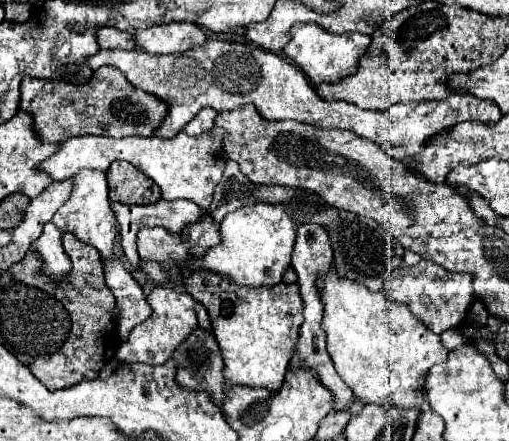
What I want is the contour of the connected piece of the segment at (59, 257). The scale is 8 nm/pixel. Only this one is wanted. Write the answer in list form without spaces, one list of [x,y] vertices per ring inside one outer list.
[[[47,223],[41,237],[33,241],[31,251],[43,261],[41,271],[49,279],[65,279],[71,273],[71,259],[63,249],[63,231],[57,229],[53,223]]]

